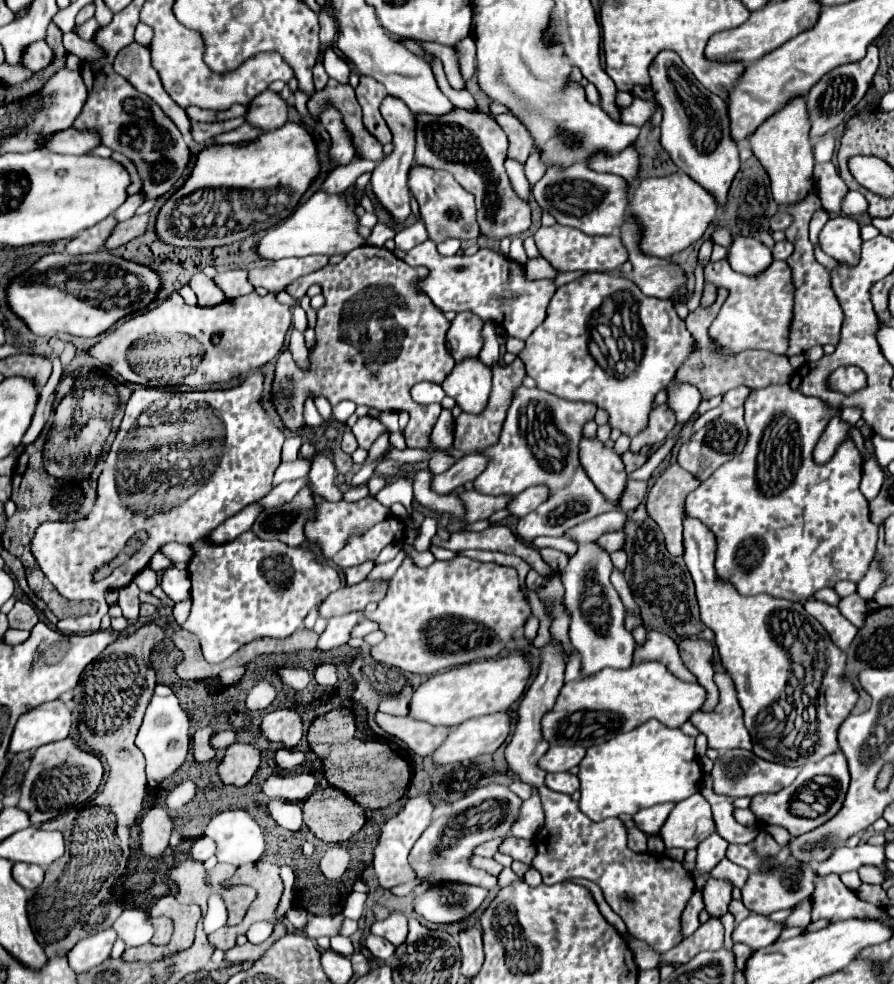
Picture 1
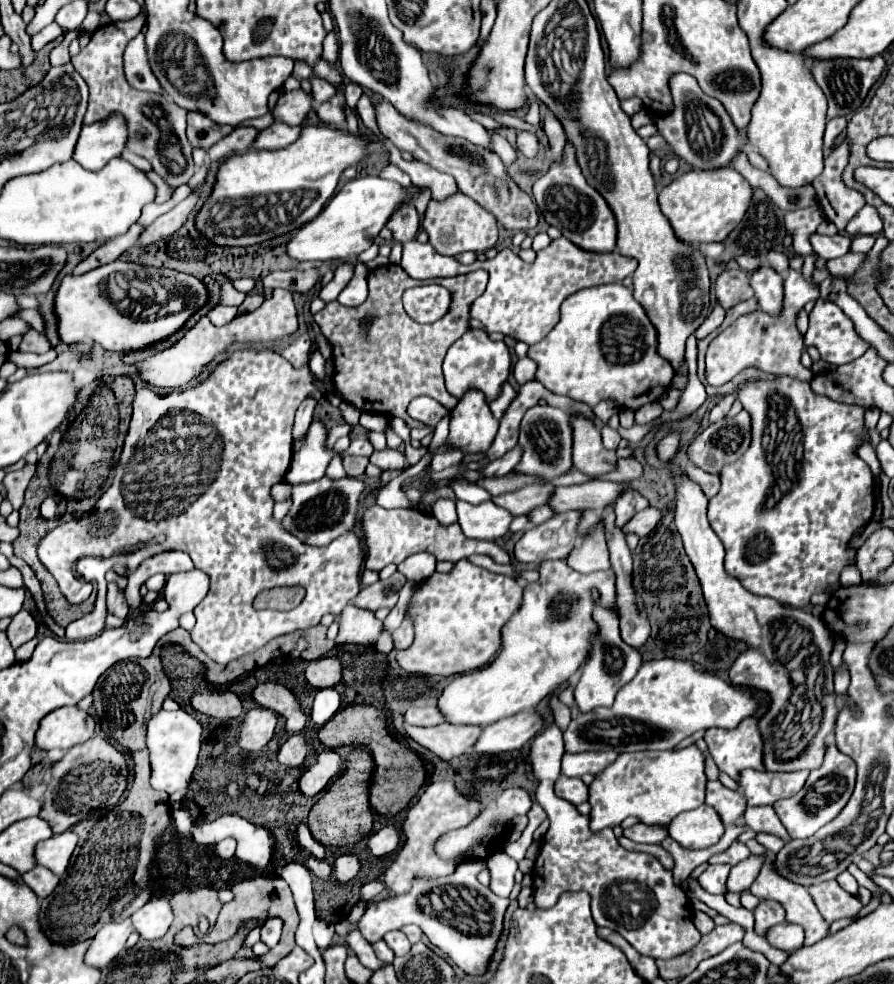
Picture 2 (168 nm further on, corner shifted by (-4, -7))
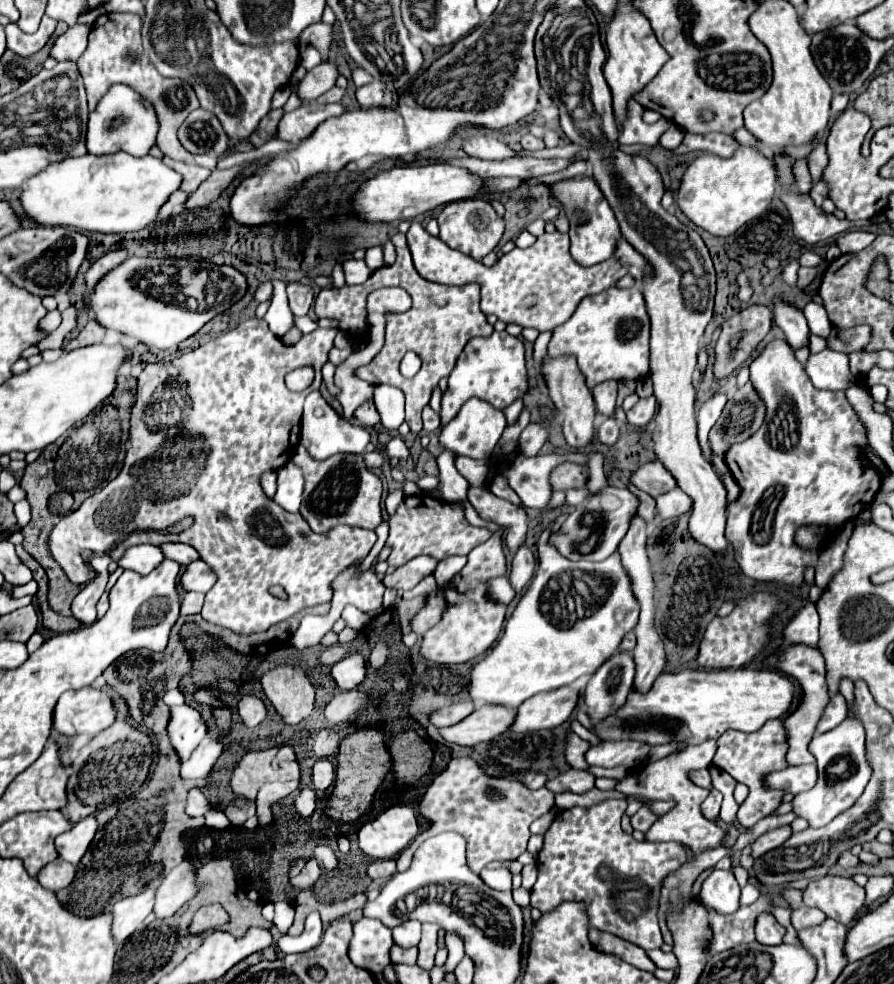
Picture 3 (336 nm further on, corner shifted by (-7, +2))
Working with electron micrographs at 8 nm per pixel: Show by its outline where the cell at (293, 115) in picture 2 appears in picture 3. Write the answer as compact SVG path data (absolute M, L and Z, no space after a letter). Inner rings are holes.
M327 60L307 72L307 76L299 84L299 96L305 102L315 102L323 92L335 86L339 78L339 68L335 62Z

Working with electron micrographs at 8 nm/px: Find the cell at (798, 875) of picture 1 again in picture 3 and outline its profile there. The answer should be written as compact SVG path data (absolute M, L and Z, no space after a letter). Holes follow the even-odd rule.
M761 914L755 926L757 942L765 946L779 946L785 936L785 928L773 918L773 914Z

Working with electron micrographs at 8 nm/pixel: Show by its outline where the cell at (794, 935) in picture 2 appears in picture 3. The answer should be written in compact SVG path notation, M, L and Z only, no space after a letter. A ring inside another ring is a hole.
M799 906L799 910L793 910L793 912L791 912L791 924L793 924L795 930L819 926L819 924L825 922L825 920L827 920L827 916L825 916L825 912L821 912L819 908Z

